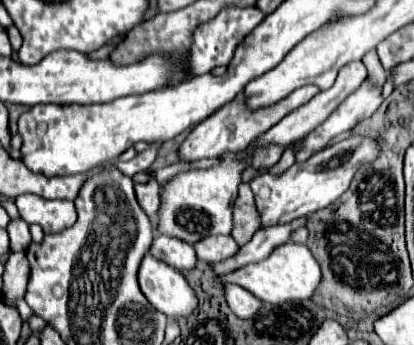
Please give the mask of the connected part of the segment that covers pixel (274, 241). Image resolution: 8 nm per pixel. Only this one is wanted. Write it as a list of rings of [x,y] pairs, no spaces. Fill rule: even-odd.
[[[299,217],[299,219],[295,219],[291,223],[285,223],[285,225],[261,227],[253,235],[253,239],[239,249],[239,253],[235,253],[229,261],[213,265],[213,269],[219,271],[219,273],[229,273],[231,269],[239,269],[239,267],[249,265],[253,261],[261,261],[271,253],[273,247],[287,243],[291,239],[293,231],[299,229],[299,227],[305,227],[305,225],[307,225],[307,217]]]

